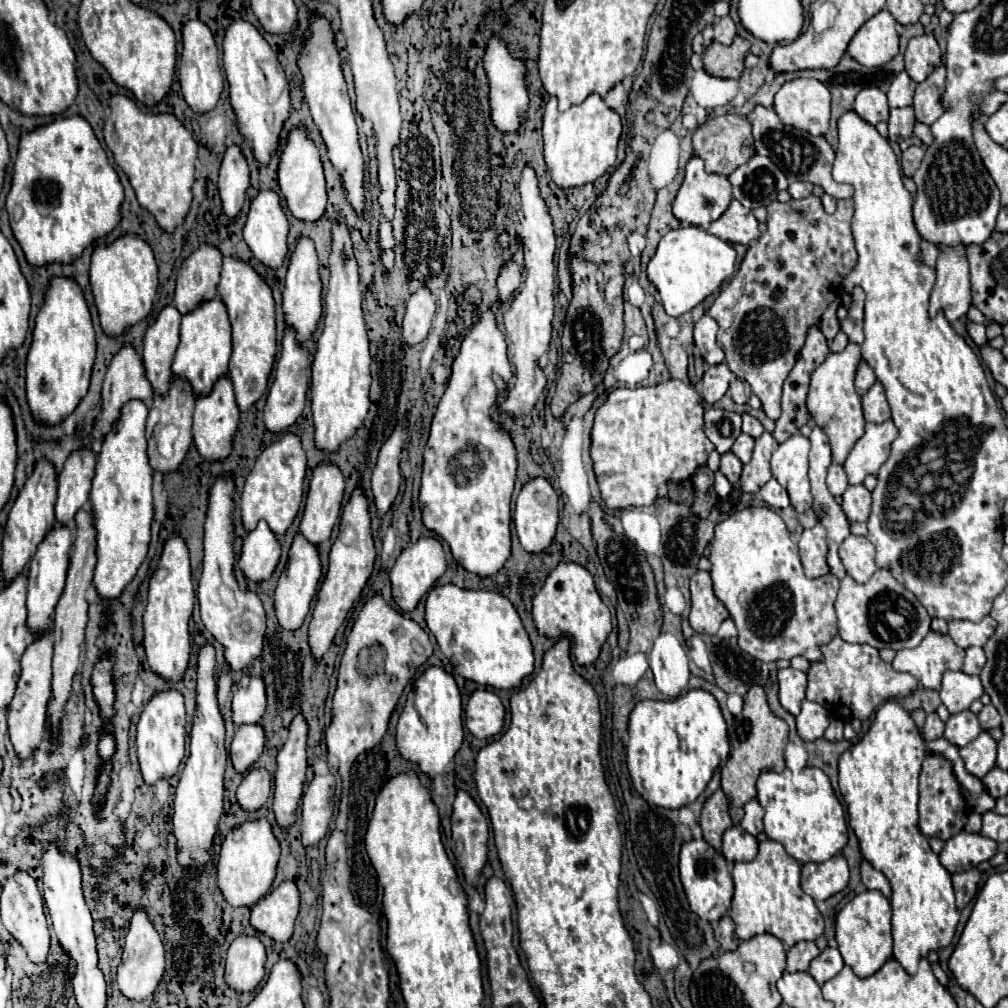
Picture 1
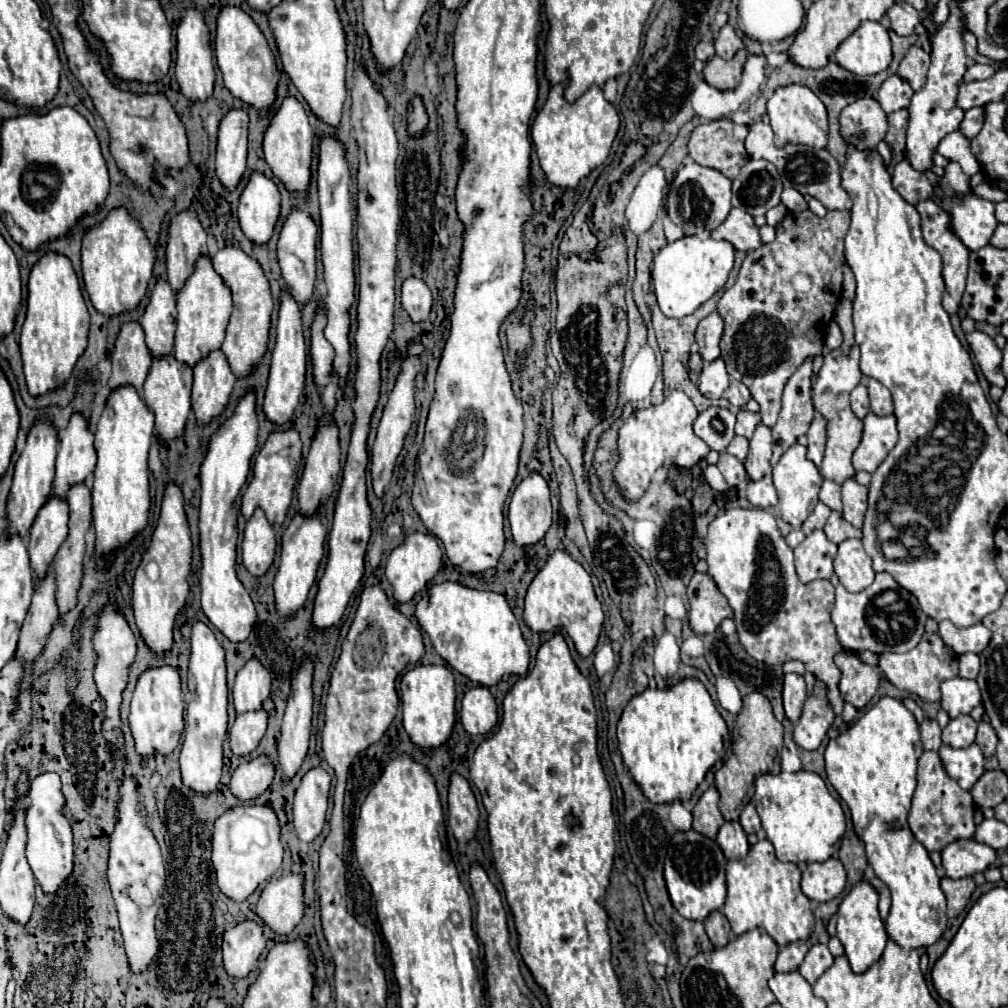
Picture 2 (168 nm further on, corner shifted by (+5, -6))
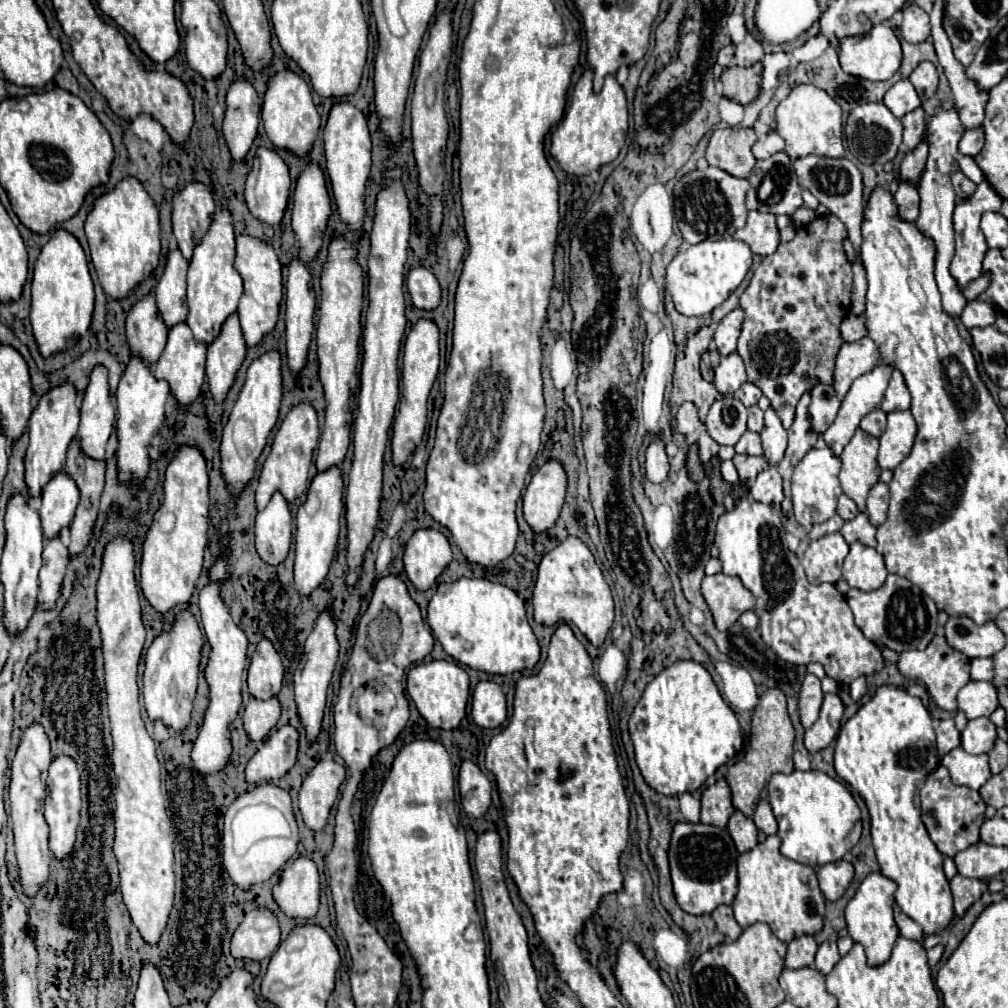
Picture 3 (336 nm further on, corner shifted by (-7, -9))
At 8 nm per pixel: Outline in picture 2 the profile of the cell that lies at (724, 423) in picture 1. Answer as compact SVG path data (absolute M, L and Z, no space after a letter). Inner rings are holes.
M707 407L703 413L699 413L695 421L695 435L701 437L711 449L725 451L731 439L735 427L735 415L729 409L721 407Z

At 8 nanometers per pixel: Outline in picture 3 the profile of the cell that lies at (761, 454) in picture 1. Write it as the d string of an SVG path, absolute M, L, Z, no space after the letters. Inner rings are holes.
M773 408L765 412L765 428L761 430L763 440L763 458L769 466L777 466L787 448L787 430L781 426L779 416Z

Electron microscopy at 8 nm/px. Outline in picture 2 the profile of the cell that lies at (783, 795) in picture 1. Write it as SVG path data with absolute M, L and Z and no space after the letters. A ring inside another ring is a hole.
M781 771L779 775L759 775L755 781L753 803L779 861L827 861L833 855L841 835L845 833L845 815L841 803L829 793L825 781L811 771Z

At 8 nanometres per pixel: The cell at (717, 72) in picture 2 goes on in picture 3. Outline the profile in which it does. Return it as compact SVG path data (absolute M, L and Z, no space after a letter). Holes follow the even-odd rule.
M761 62L749 68L739 68L731 66L725 68L721 74L721 86L723 86L723 96L739 102L739 104L749 104L751 100L757 98L759 92L759 80L761 80Z

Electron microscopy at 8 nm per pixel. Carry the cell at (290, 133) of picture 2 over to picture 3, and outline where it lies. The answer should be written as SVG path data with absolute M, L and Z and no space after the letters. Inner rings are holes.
M281 72L275 74L269 80L269 88L265 92L265 102L263 102L263 126L265 132L269 136L269 140L273 142L275 148L283 148L291 154L295 154L301 160L307 160L309 152L315 146L317 140L317 132L319 132L319 112L311 100L311 92L307 82L297 76L295 72Z

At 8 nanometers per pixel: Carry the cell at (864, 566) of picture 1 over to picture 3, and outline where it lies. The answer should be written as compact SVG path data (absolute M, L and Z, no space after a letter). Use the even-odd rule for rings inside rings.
M859 542L851 544L851 550L843 564L843 578L851 588L859 590L877 590L887 578L883 556L875 548L863 546Z

